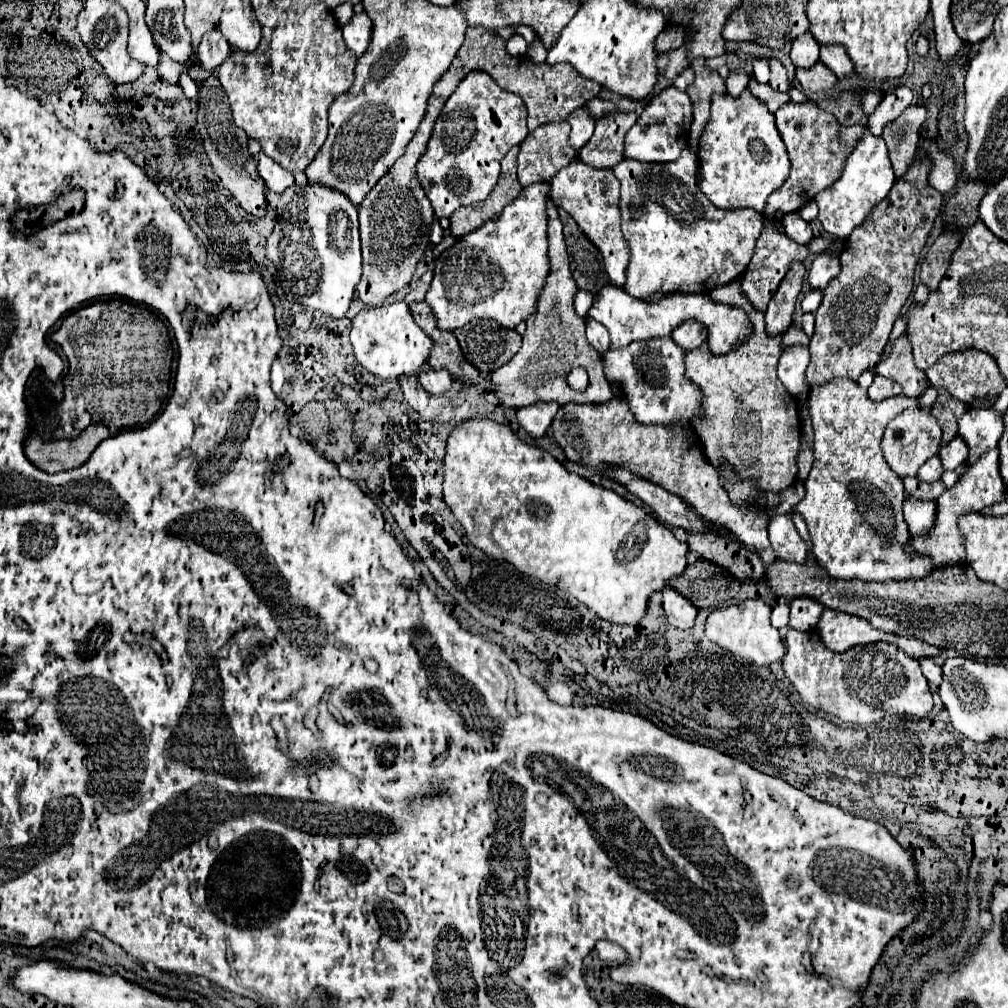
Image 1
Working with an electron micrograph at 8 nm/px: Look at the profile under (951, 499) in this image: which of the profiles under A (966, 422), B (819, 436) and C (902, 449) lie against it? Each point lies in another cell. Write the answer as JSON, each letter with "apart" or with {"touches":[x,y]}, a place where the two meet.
{"A":{"touches":[980,455]},"B":{"touches":[915,554]},"C":"apart"}

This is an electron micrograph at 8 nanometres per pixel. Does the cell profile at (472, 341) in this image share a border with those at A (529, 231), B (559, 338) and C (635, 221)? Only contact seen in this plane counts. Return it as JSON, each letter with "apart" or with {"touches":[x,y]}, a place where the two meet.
{"A":{"touches":[486,318]},"B":{"touches":[510,358]},"C":"apart"}

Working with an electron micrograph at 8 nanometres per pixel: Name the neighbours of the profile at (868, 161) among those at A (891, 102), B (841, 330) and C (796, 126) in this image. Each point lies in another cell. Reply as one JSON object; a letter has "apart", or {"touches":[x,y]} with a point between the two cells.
{"A":{"touches":[872,133]},"B":{"touches":[872,212]},"C":{"touches":[843,165]}}

